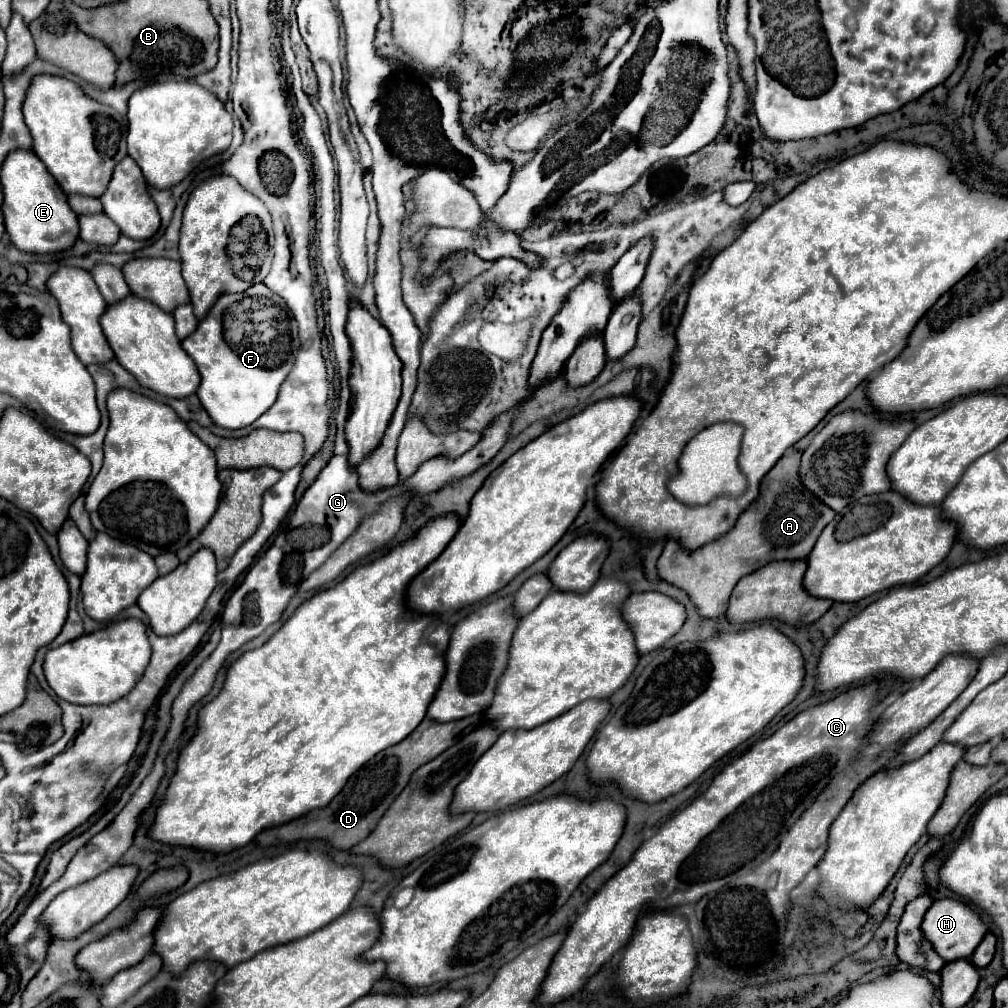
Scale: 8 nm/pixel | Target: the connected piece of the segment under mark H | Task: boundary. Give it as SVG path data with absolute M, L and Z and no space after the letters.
M940 899L930 905L930 909L924 915L924 921L920 925L924 939L934 947L934 951L946 961L958 961L958 959L970 959L974 949L980 945L980 941L986 935L986 925L980 921L980 917L966 905L954 899Z

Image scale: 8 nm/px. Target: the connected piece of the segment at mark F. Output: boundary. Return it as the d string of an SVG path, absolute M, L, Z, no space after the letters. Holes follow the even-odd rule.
M264 283L252 285L244 293L220 295L196 331L182 341L202 377L200 393L196 391L196 395L220 427L240 429L254 423L272 407L282 381L294 367L296 349L300 347L296 321L288 309L272 301L282 299ZM228 309L232 309L232 321L226 321Z

